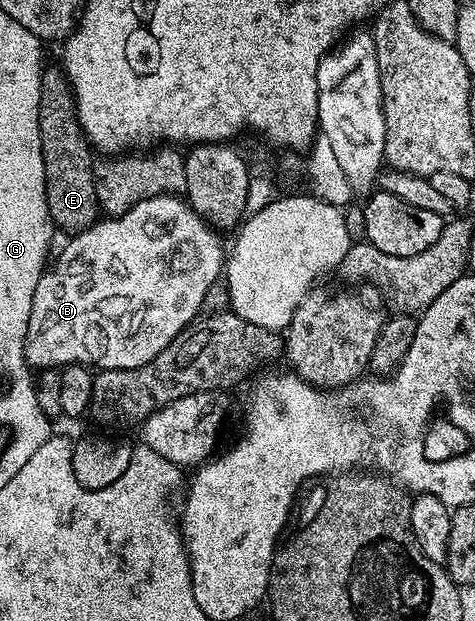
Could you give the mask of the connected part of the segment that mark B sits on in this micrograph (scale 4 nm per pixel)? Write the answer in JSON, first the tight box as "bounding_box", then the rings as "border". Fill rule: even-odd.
{"bounding_box":[26,195,224,371],"border":[[[161,195],[140,201],[132,209],[122,215],[99,218],[88,229],[77,232],[74,239],[58,255],[58,260],[51,262],[42,272],[36,285],[36,297],[32,297],[32,317],[28,317],[28,337],[26,338],[26,365],[31,369],[37,367],[55,367],[61,369],[67,365],[89,365],[94,369],[111,371],[112,369],[136,369],[156,357],[176,338],[186,330],[203,310],[202,302],[210,291],[214,281],[219,280],[224,269],[224,251],[218,240],[219,232],[197,214],[185,198],[176,195]]]}

